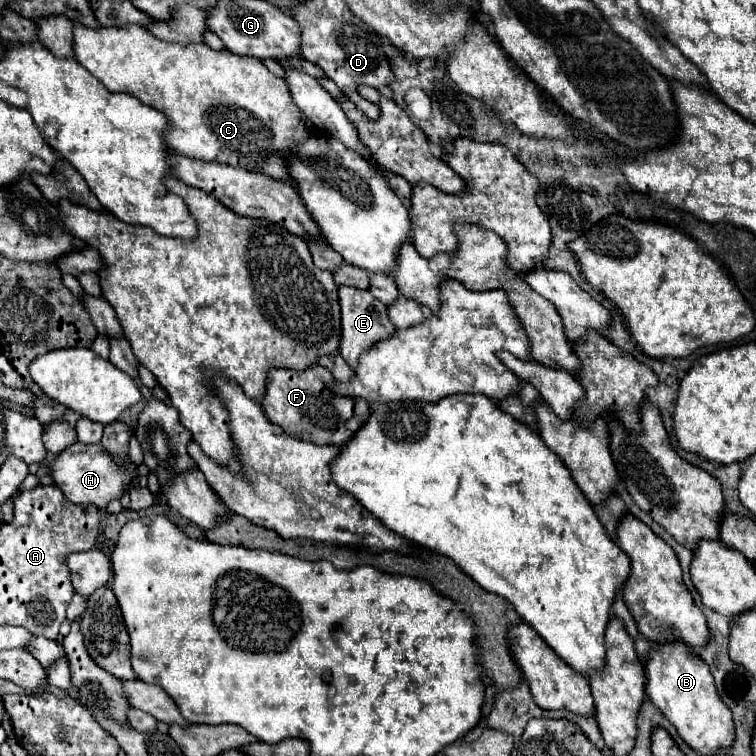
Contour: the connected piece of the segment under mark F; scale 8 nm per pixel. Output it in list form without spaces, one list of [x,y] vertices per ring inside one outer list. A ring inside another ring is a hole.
[[[317,363],[303,373],[275,369],[267,379],[267,393],[261,401],[261,407],[271,423],[277,423],[283,427],[283,431],[287,431],[287,435],[295,439],[303,439],[315,445],[345,445],[367,423],[371,407],[369,403],[363,403],[363,399],[355,401],[337,397],[327,383],[333,383],[333,377]]]

